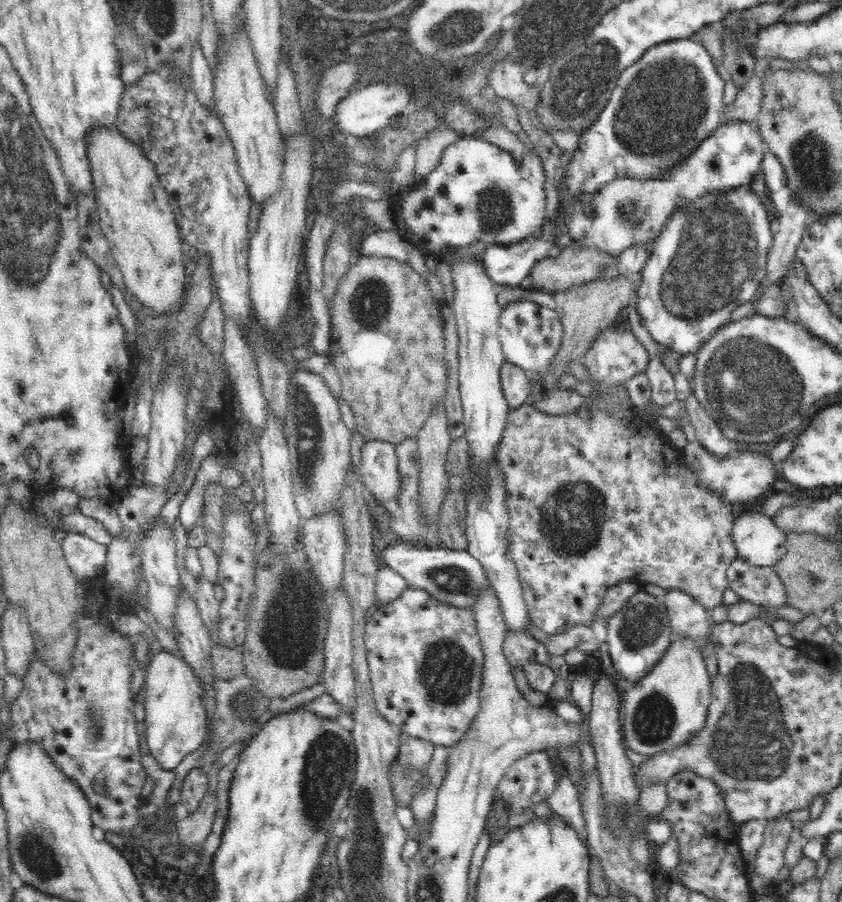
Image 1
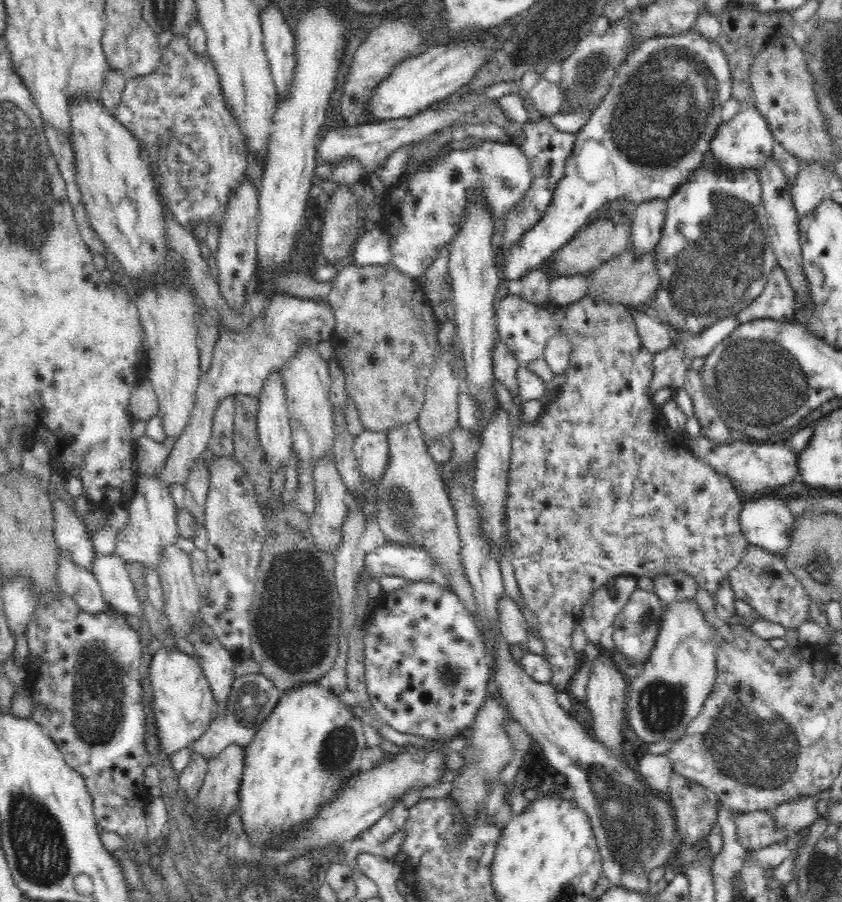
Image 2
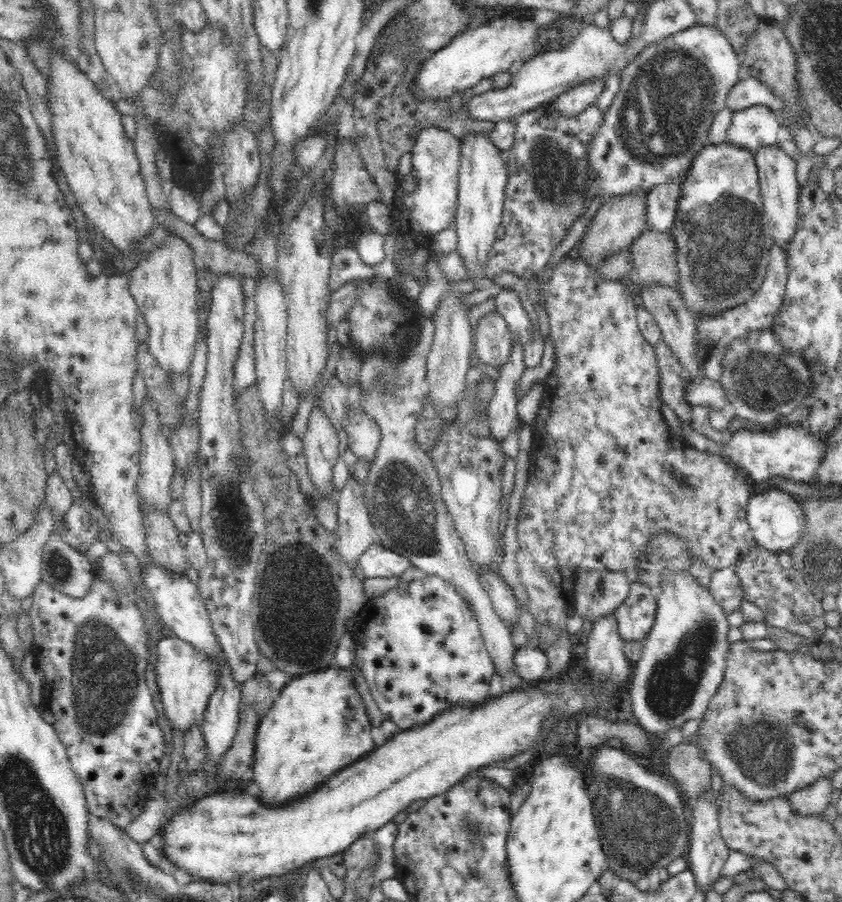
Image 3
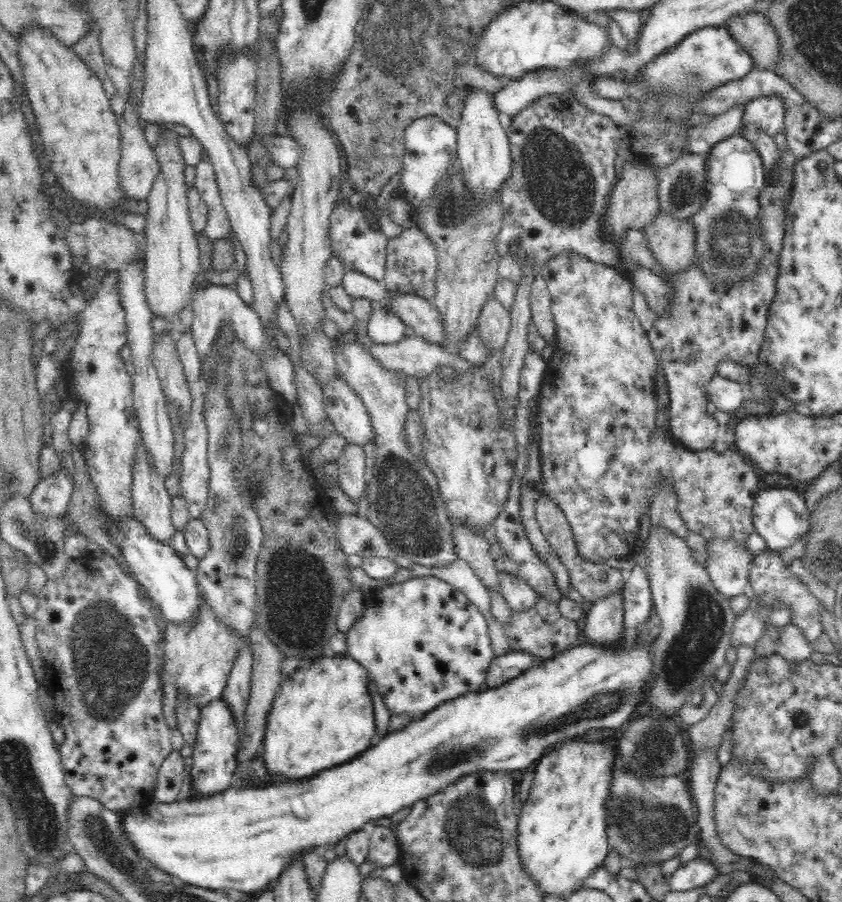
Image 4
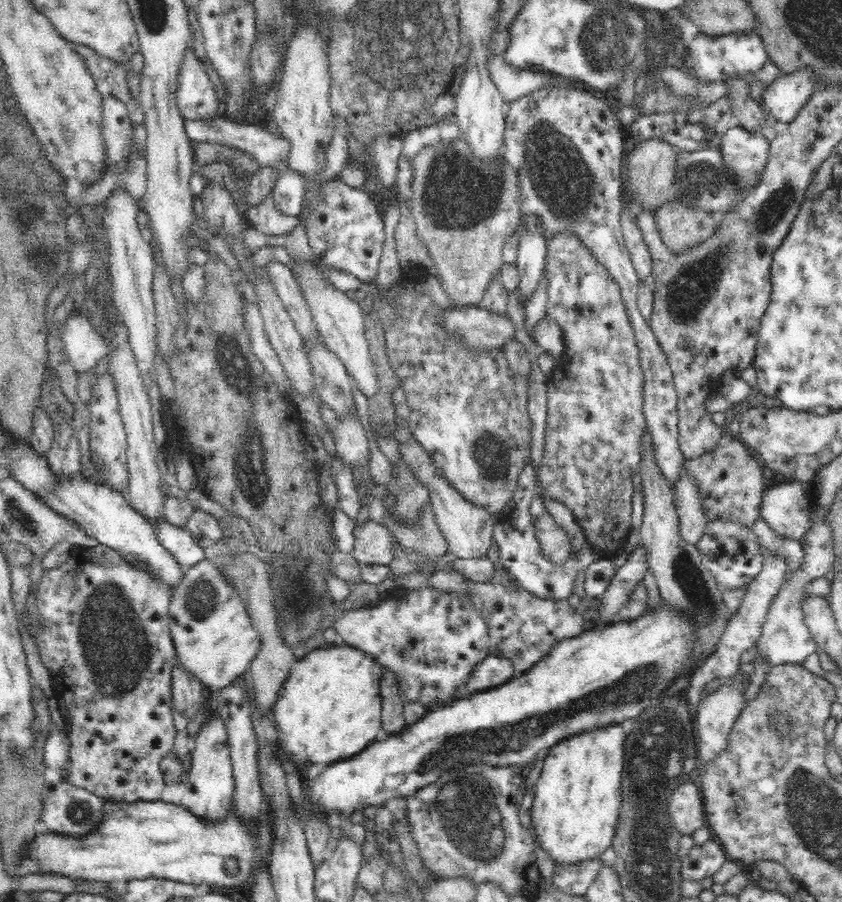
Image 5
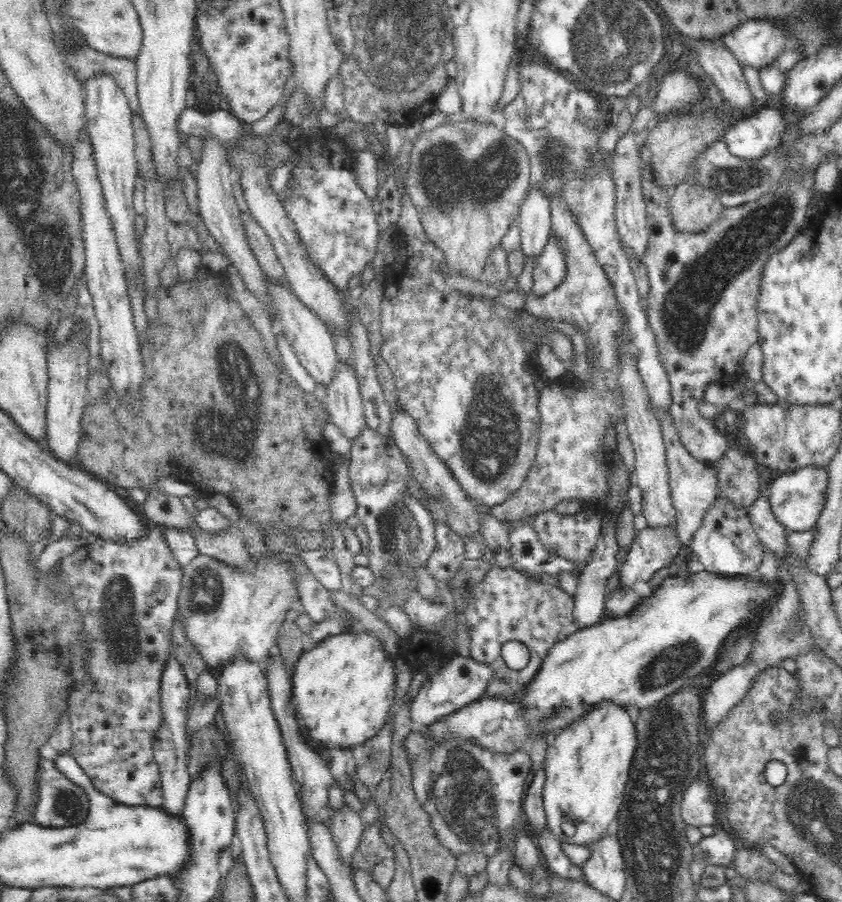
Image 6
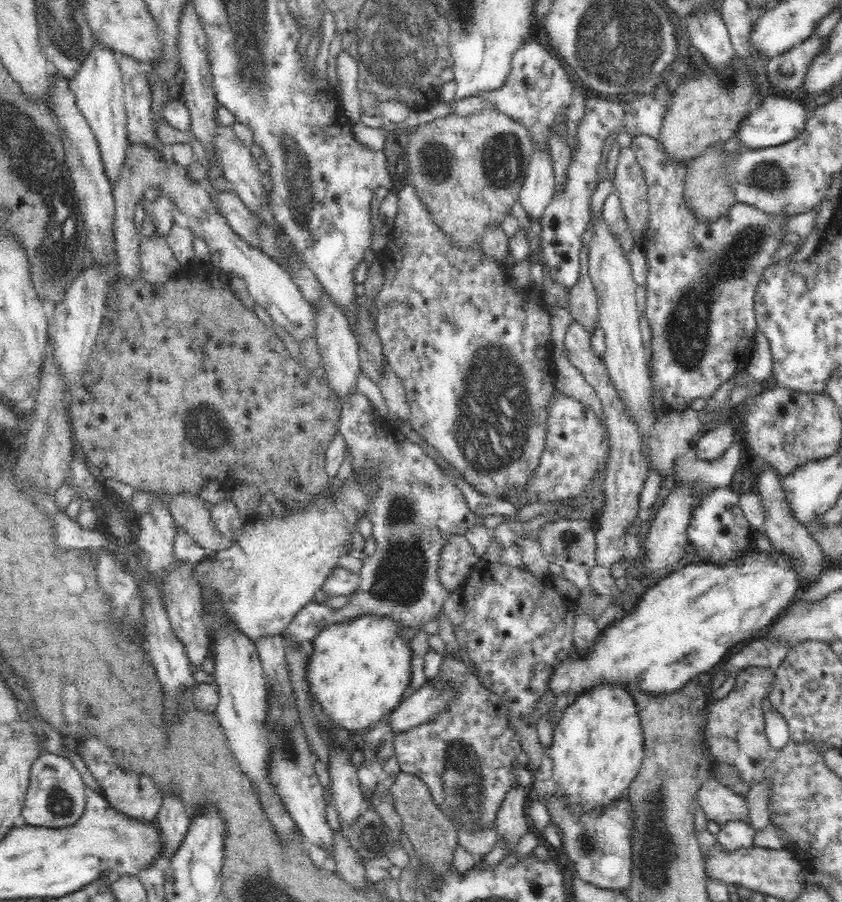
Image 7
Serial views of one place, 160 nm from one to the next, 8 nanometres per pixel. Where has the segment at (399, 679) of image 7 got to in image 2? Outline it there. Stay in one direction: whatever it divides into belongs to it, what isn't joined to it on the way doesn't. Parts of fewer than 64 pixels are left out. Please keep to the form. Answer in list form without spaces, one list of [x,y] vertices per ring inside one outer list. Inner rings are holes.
[[[325,678],[306,680],[281,694],[270,718],[260,724],[250,744],[245,746],[244,776],[238,792],[241,797],[241,820],[245,832],[250,834],[251,846],[260,848],[272,832],[288,830],[312,818],[316,808],[332,798],[342,782],[360,771],[362,752],[368,744],[362,731],[363,721],[354,715],[352,707],[332,690]]]

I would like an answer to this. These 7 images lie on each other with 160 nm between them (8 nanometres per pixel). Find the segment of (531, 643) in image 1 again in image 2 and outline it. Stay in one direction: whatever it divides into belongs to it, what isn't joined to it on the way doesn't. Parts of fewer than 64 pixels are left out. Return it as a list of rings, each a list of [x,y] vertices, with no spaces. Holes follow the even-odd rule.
[[[502,594],[496,602],[496,619],[499,628],[506,641],[513,646],[516,642],[524,644],[527,640],[528,623],[522,614],[521,608],[510,596]]]

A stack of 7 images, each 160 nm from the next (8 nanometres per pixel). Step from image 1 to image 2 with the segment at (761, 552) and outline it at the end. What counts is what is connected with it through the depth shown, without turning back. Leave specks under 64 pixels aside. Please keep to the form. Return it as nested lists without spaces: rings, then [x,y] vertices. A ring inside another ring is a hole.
[[[778,496],[757,498],[745,504],[740,516],[748,542],[776,555],[783,555],[789,548],[796,520],[789,500]]]

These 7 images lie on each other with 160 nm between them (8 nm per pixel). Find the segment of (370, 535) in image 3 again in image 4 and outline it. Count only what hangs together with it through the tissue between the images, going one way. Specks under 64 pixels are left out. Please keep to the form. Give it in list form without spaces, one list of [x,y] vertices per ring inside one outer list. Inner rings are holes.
[[[347,441],[335,462],[338,464],[340,488],[352,499],[361,498],[367,487],[364,480],[366,455],[363,445]]]

